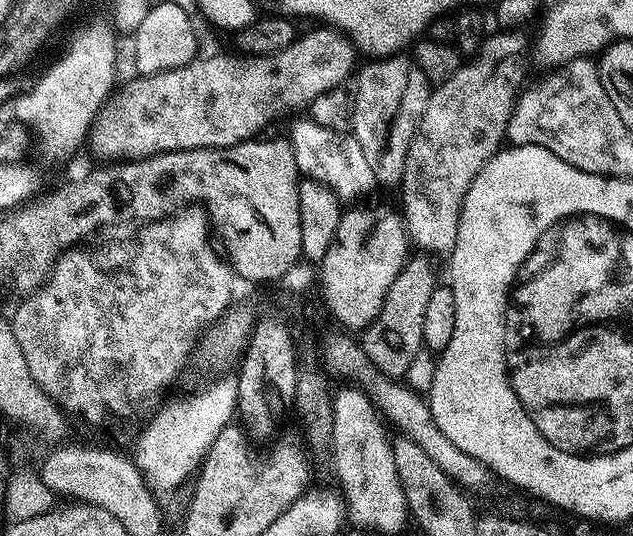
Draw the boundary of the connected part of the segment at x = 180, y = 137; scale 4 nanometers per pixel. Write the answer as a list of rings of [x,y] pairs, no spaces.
[[[317,26],[317,31],[308,31],[301,34],[296,40],[286,49],[276,52],[275,55],[257,55],[255,57],[241,57],[239,54],[231,53],[232,55],[212,55],[209,59],[197,57],[192,59],[186,65],[175,67],[174,69],[166,69],[162,73],[154,73],[153,75],[137,74],[136,79],[132,79],[124,88],[121,86],[105,102],[104,106],[96,114],[96,119],[92,122],[91,130],[88,132],[86,140],[87,146],[92,146],[94,154],[100,158],[100,161],[131,161],[133,159],[147,159],[149,155],[160,155],[163,151],[189,151],[190,149],[198,149],[199,147],[233,147],[239,143],[244,143],[248,139],[255,139],[261,134],[263,127],[271,125],[275,119],[283,117],[287,111],[300,111],[311,108],[314,97],[319,97],[320,94],[326,93],[326,89],[334,89],[341,86],[345,82],[344,79],[348,74],[353,74],[354,68],[357,66],[358,52],[352,46],[347,35],[327,26]]]

